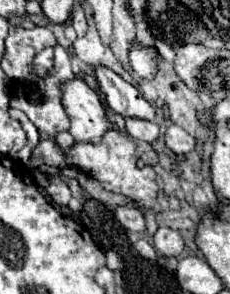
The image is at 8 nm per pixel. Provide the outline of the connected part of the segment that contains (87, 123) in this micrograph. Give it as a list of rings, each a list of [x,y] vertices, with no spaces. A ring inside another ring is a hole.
[[[80,79],[64,85],[62,105],[70,117],[70,135],[76,143],[102,143],[102,135],[112,129],[98,95]]]

